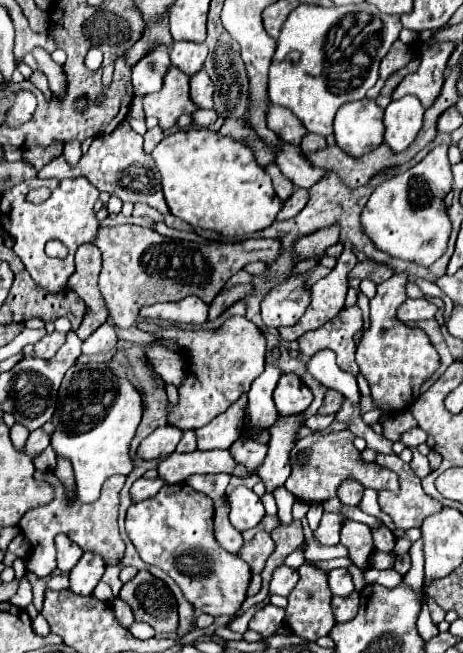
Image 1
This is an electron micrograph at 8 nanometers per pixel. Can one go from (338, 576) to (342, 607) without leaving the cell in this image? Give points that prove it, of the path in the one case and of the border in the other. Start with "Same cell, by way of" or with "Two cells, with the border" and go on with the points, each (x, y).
Two cells, with the border (332, 596), (340, 596), (341, 598), (345, 598), (345, 596), (349, 596), (351, 592), (355, 591)

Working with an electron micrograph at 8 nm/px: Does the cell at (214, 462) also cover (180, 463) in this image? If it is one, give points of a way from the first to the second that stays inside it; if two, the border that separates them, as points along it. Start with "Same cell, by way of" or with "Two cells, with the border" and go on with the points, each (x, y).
Same cell, by way of (198, 460)

